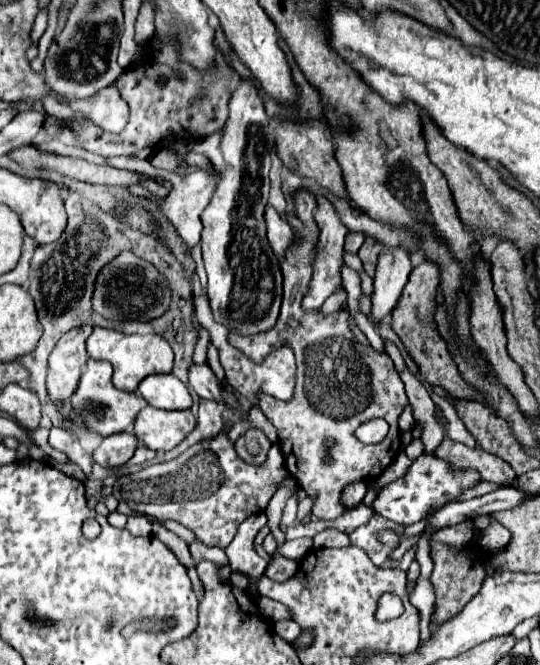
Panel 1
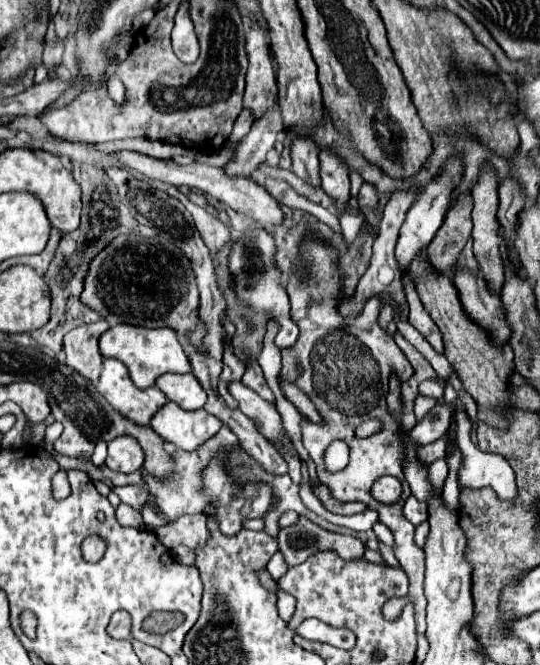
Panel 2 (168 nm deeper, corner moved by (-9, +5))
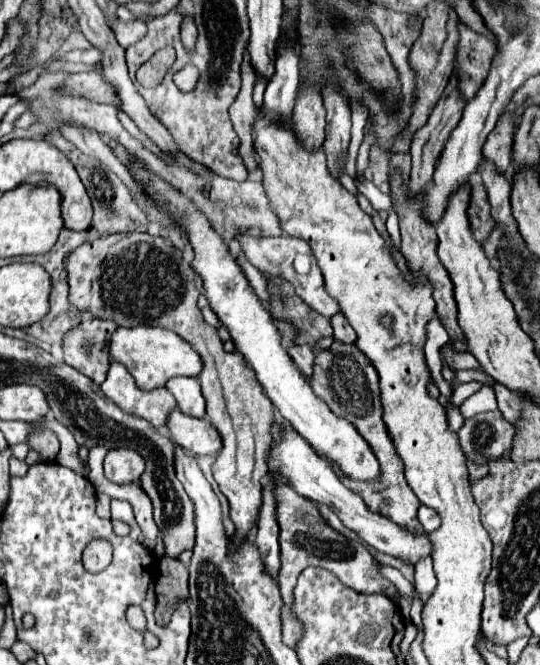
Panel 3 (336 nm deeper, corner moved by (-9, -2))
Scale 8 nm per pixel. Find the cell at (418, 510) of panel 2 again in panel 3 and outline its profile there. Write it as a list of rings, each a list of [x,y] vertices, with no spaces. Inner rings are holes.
[[[421,506],[421,508],[419,508],[419,520],[421,520],[421,526],[425,528],[427,534],[433,532],[433,530],[441,524],[437,512],[435,512],[433,508],[427,508],[427,506]]]

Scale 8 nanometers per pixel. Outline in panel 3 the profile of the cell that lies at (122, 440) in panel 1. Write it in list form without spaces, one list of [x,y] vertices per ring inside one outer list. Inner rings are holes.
[[[115,448],[105,456],[105,478],[117,484],[137,482],[143,468],[145,460],[141,460],[141,454],[129,448]]]

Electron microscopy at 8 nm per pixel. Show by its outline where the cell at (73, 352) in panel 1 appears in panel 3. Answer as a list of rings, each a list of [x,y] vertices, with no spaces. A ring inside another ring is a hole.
[[[89,318],[81,326],[69,330],[63,338],[65,362],[81,374],[89,376],[97,386],[103,384],[111,364],[109,338],[115,328],[117,324],[111,320]]]

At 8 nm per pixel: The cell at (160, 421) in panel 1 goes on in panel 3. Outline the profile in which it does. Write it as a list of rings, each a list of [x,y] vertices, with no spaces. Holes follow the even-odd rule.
[[[173,410],[169,414],[169,420],[165,424],[171,440],[185,448],[191,456],[205,456],[205,454],[217,454],[223,446],[221,434],[213,428],[211,422],[205,418],[193,418],[183,414],[181,410]]]

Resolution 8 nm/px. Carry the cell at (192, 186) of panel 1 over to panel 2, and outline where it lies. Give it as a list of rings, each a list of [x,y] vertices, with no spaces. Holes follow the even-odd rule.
[[[279,103],[271,107],[271,111],[265,113],[263,119],[257,119],[251,127],[251,131],[241,139],[241,145],[237,147],[235,161],[223,167],[231,175],[245,175],[257,171],[259,163],[265,161],[265,155],[273,149],[277,135],[283,131],[281,121],[281,109]]]

